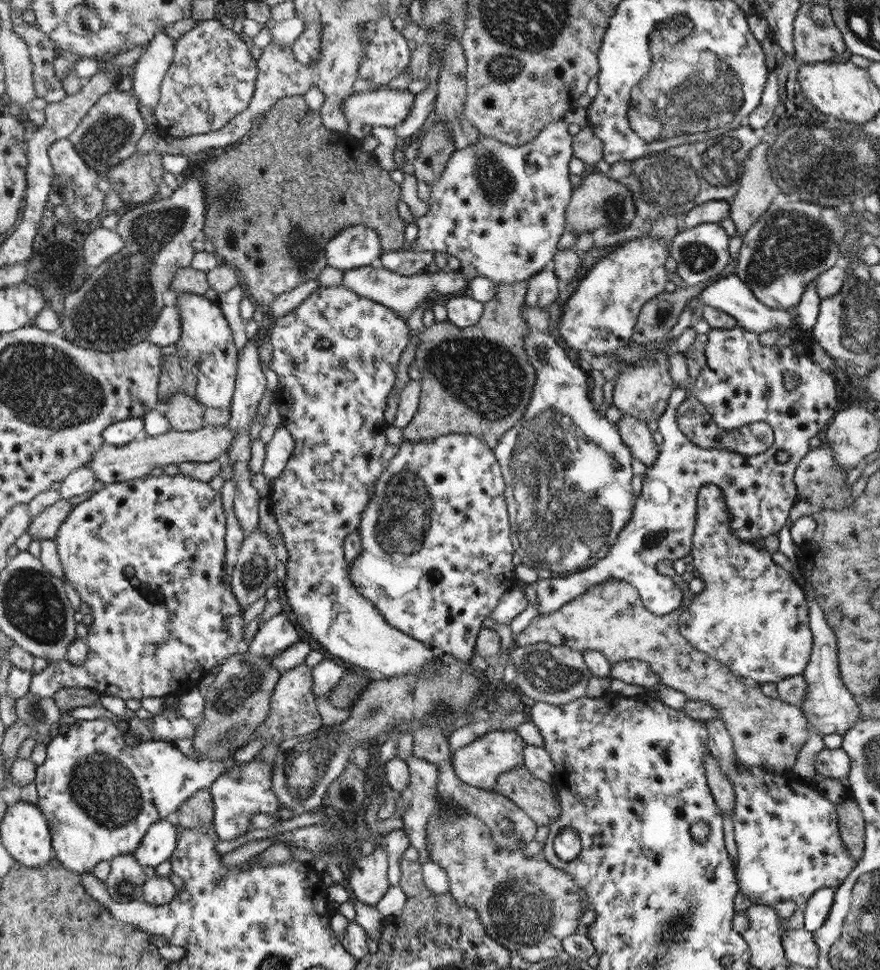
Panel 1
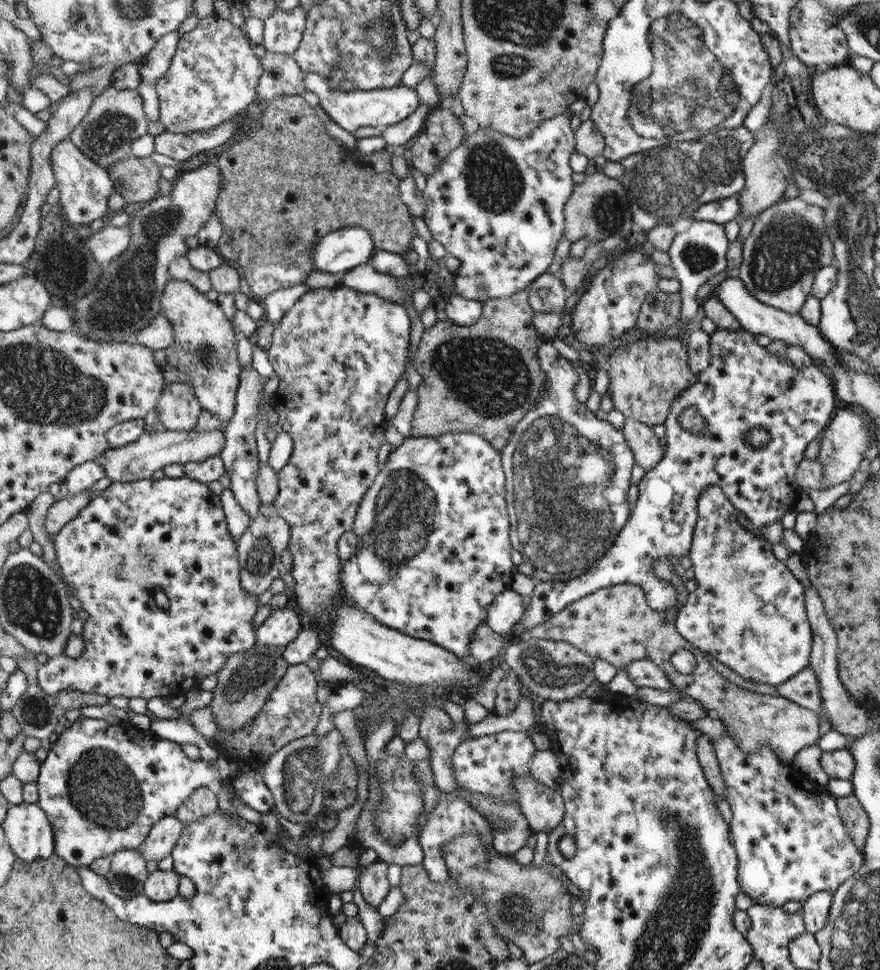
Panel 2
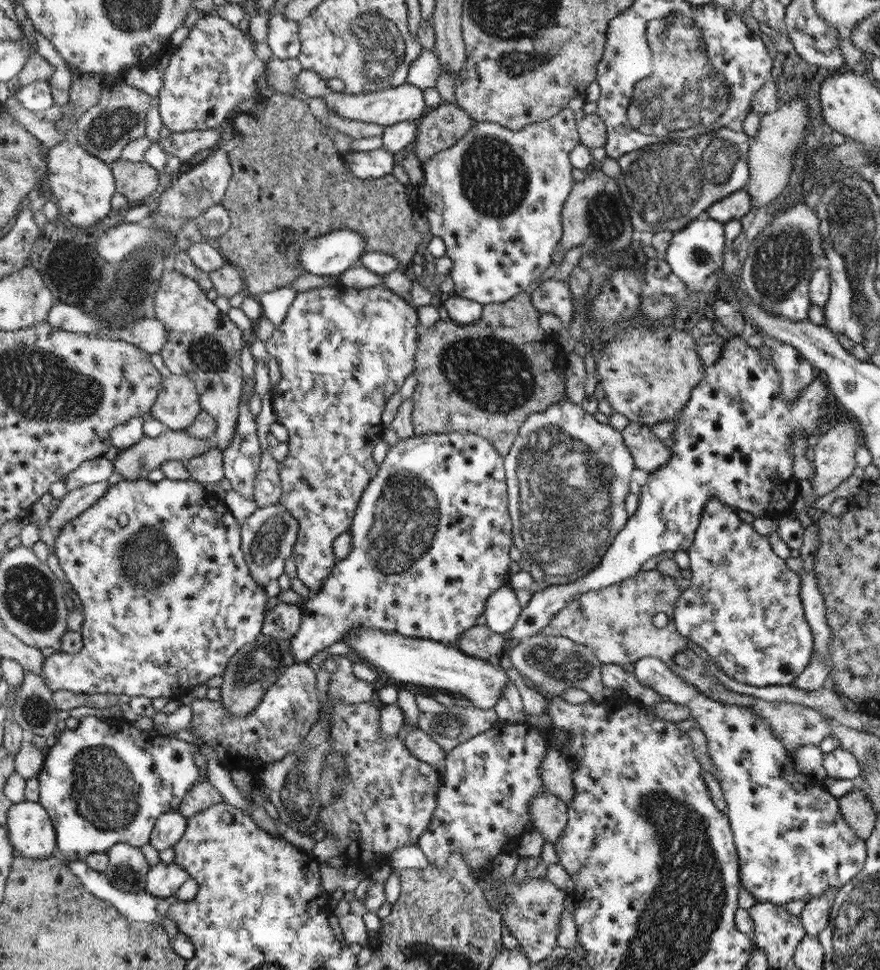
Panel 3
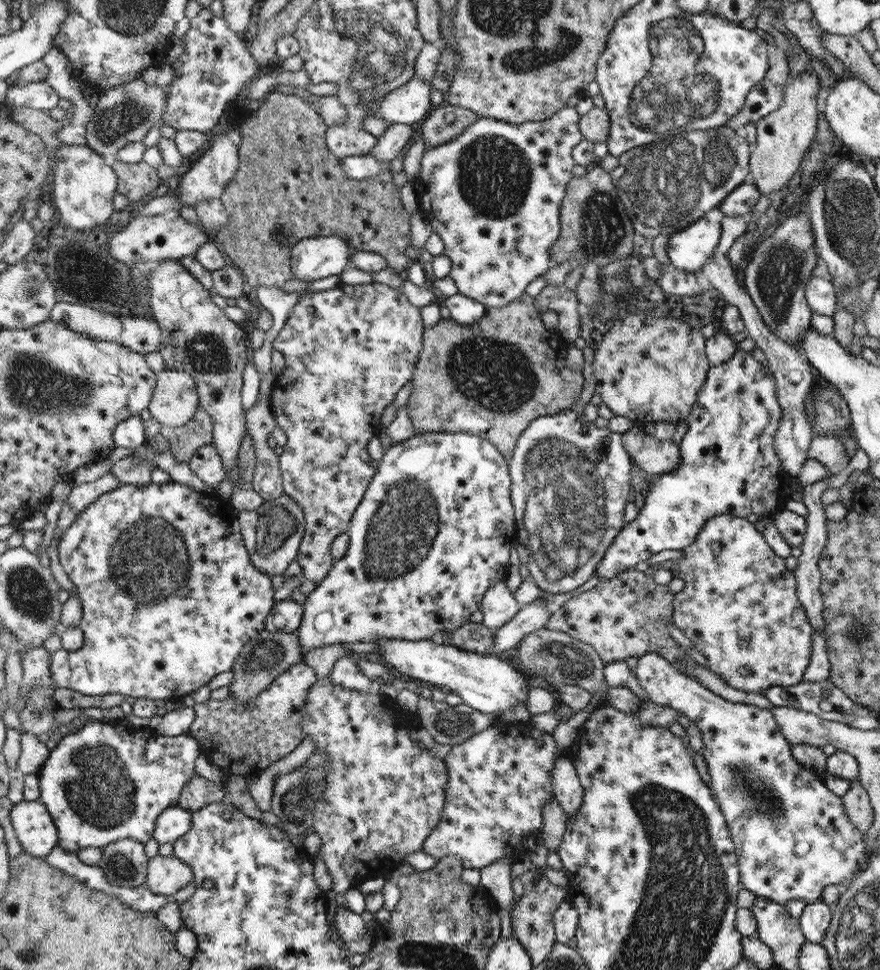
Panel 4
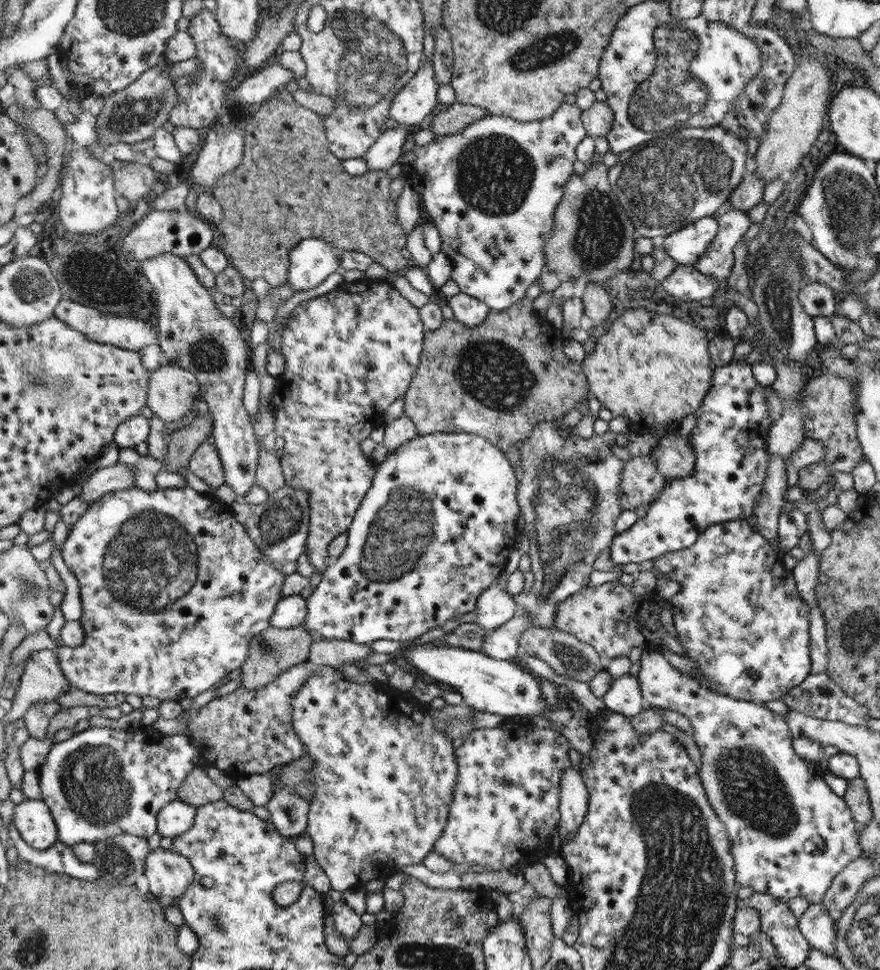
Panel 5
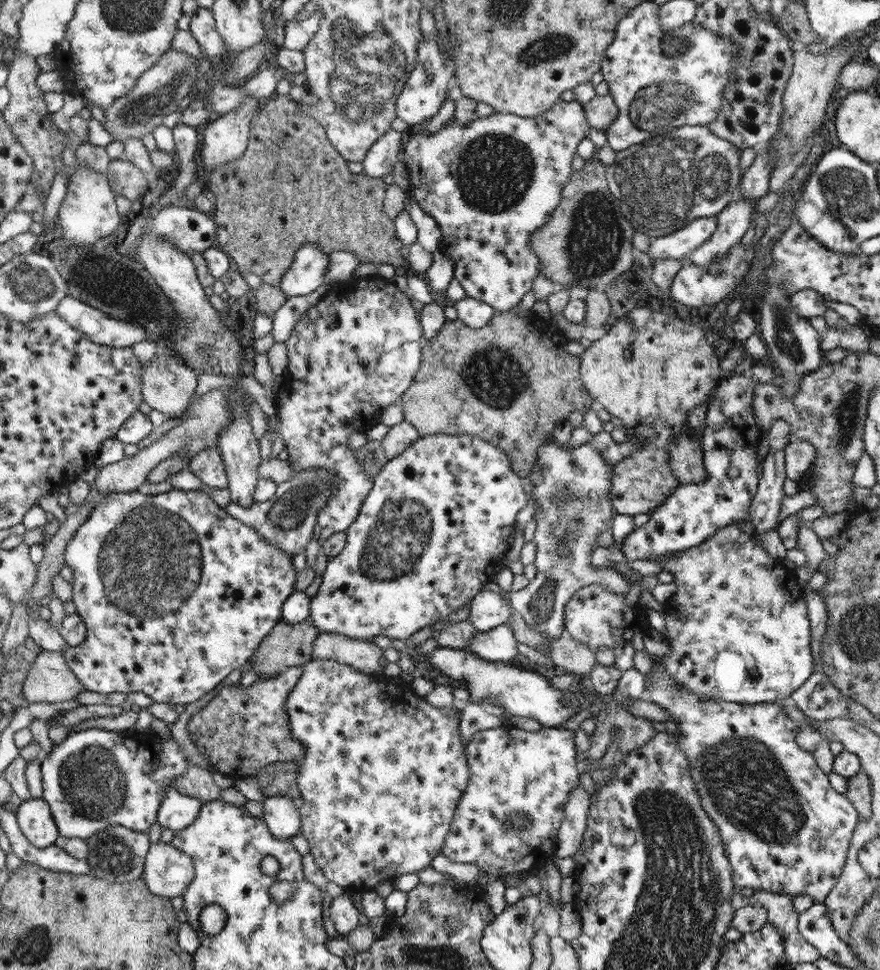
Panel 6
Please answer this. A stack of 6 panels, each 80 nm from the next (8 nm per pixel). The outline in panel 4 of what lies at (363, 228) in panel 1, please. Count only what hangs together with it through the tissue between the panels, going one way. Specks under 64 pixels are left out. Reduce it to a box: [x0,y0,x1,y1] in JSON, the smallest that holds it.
[291,234,355,282]

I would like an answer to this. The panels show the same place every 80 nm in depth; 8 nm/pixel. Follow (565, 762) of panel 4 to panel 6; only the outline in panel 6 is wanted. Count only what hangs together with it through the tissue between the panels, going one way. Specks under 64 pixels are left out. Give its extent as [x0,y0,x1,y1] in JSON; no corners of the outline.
[554,784,591,857]

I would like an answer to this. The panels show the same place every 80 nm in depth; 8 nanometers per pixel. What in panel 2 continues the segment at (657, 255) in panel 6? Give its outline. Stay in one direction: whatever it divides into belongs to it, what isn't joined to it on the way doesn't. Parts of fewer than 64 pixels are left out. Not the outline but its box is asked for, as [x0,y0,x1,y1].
[665,220,728,327]

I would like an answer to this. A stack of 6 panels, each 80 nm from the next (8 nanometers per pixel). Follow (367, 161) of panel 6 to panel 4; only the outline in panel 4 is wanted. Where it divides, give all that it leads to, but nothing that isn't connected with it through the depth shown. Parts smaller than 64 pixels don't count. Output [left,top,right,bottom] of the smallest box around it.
[370,124,412,162]

